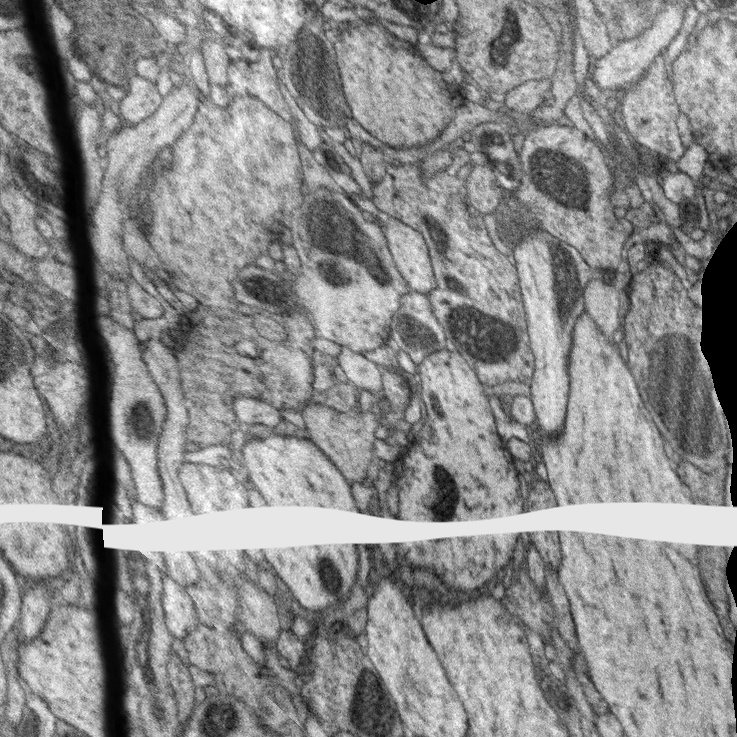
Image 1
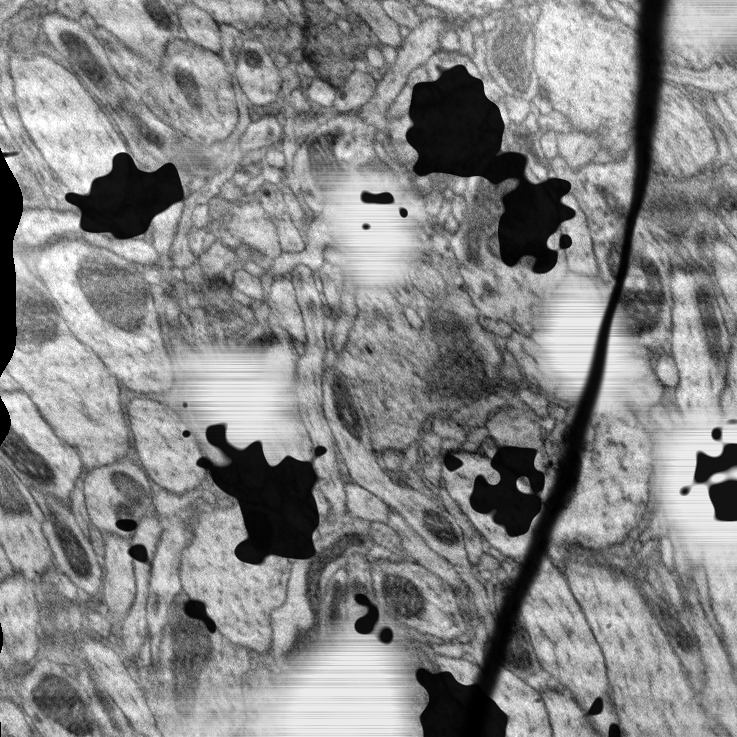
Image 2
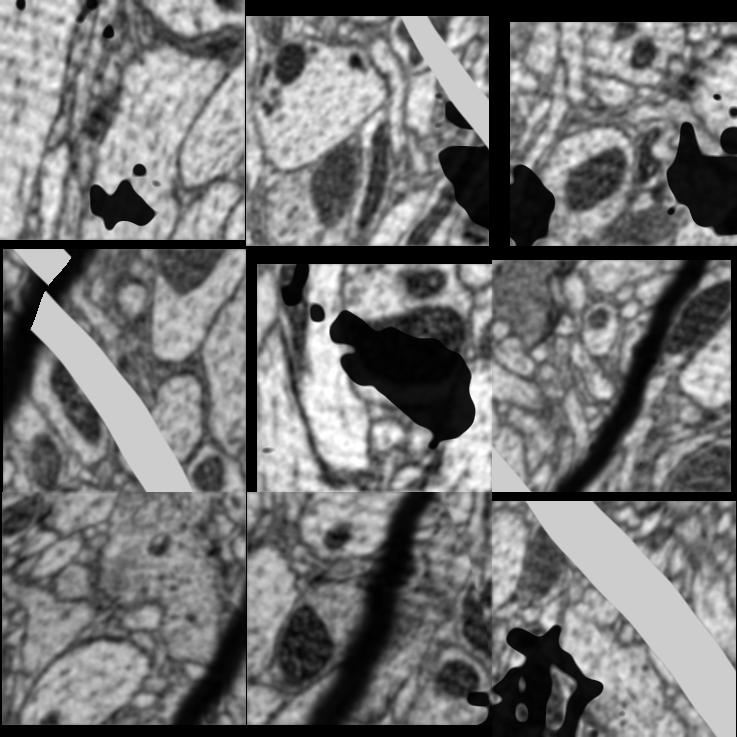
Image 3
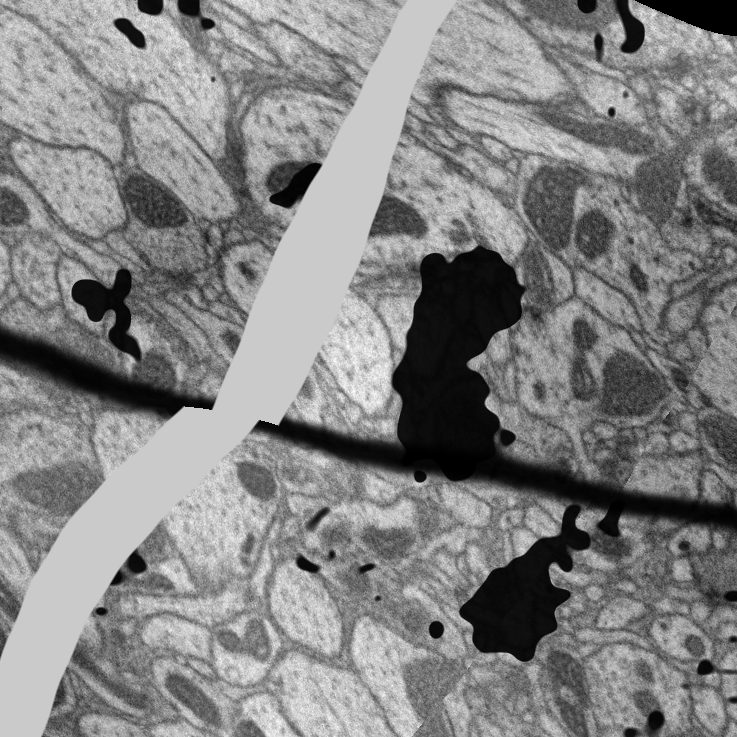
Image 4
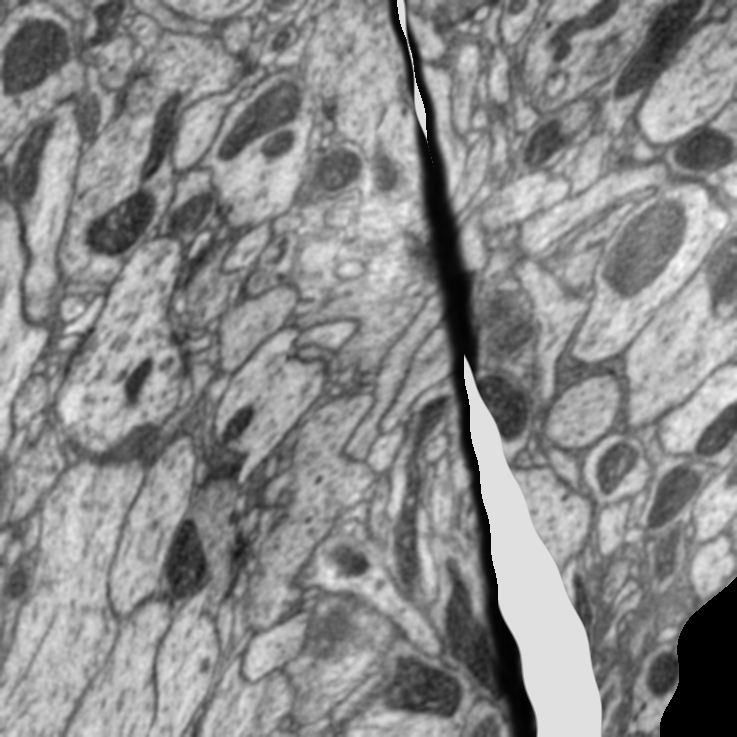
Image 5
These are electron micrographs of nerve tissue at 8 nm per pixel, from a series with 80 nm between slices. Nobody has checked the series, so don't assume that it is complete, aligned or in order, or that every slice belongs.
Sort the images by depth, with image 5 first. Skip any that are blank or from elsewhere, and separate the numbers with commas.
5, 1, 3, 4, 2

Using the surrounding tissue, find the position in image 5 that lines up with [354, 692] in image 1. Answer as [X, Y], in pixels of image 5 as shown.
[203, 539]

